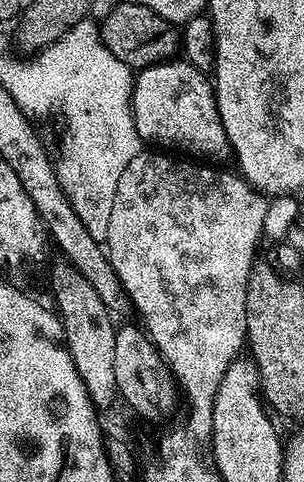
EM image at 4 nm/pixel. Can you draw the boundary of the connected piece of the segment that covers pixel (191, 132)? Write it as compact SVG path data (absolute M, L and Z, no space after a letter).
M170 59L148 65L133 78L133 118L142 142L153 147L174 145L182 154L205 163L221 163L230 156L227 131L219 119L212 80L190 61Z

